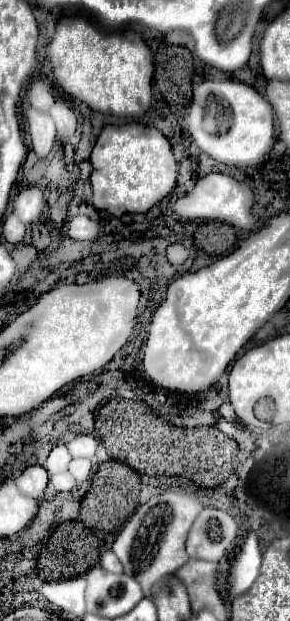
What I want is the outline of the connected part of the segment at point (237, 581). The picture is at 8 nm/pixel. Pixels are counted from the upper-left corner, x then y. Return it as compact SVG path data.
M250 531L240 547L240 551L236 553L236 557L232 559L232 565L228 569L228 593L226 599L236 599L240 595L244 595L252 583L258 577L258 569L260 569L260 547L258 547L258 537L254 531Z

